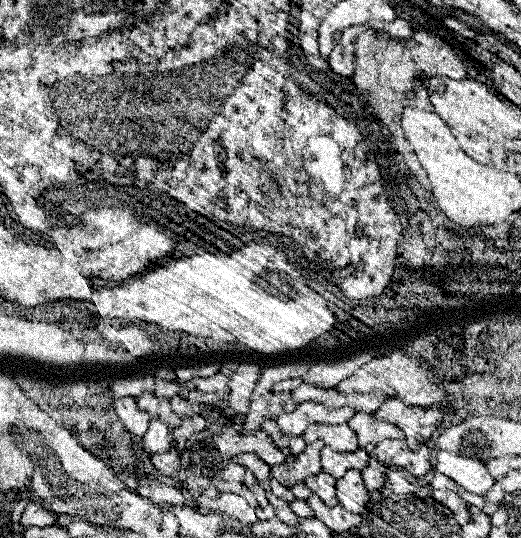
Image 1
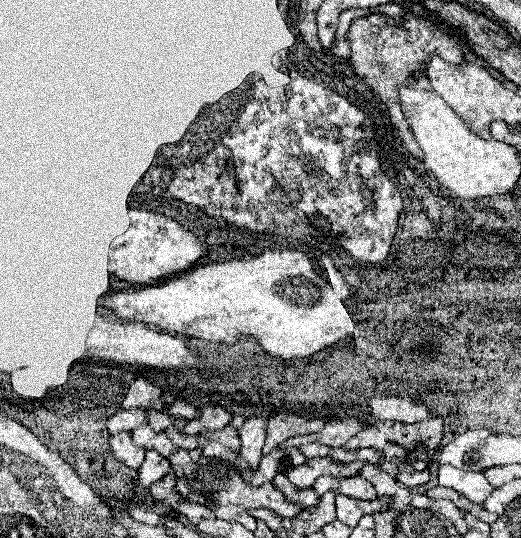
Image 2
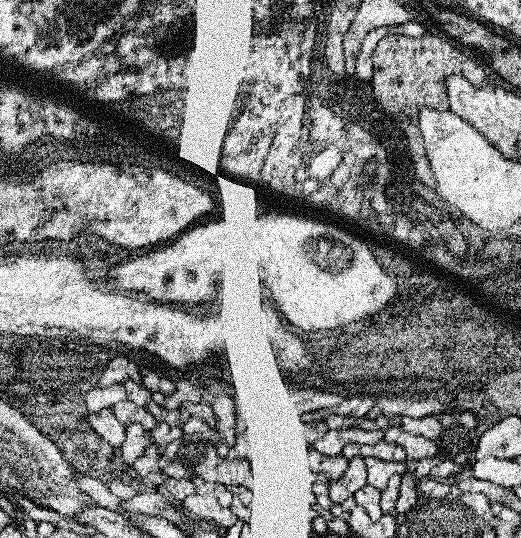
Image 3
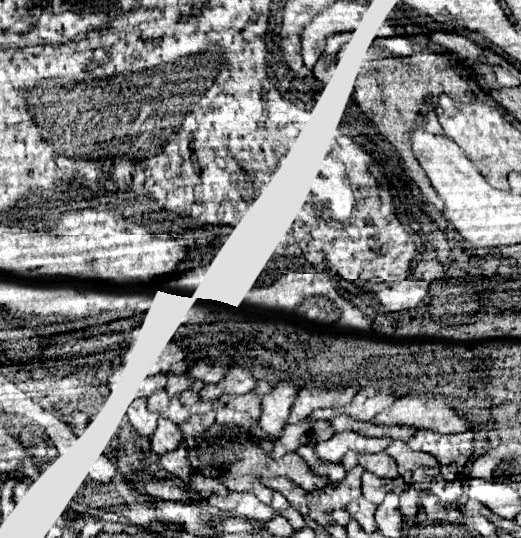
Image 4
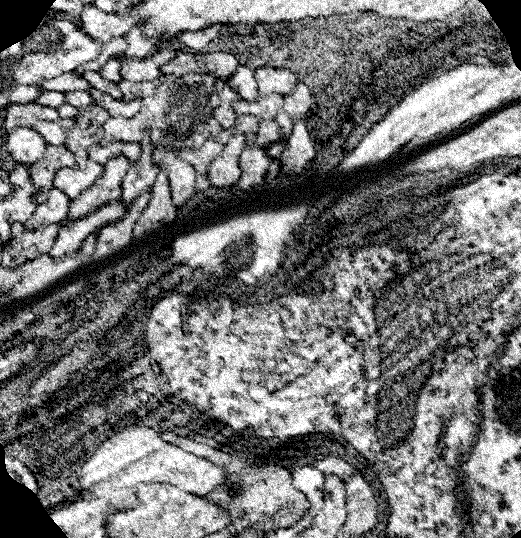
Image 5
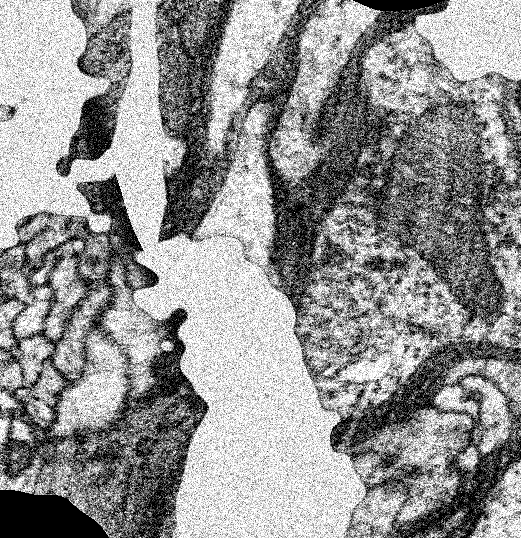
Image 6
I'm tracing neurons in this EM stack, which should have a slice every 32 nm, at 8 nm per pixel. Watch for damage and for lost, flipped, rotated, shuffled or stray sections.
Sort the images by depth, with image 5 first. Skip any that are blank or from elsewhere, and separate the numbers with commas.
5, 6, 1, 4, 2, 3

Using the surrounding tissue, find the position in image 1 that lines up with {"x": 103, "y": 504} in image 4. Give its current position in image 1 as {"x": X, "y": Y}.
{"x": 89, "y": 505}

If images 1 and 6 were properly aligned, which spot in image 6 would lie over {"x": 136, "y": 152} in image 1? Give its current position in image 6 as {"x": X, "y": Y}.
{"x": 394, "y": 177}

